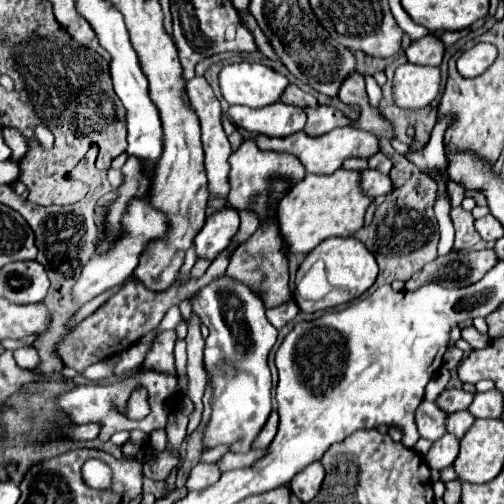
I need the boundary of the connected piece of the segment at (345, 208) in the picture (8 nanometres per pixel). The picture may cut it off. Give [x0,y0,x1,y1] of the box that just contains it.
[279,168,371,252]

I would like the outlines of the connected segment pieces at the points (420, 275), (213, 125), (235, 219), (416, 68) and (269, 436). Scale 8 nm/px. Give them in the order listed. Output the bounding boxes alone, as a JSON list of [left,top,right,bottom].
[[405,248,499,290],[187,76,231,196],[195,208,239,260],[395,64,441,108],[251,412,279,448]]

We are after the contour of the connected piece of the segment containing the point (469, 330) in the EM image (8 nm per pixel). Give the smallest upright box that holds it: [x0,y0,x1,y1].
[461,326,491,348]

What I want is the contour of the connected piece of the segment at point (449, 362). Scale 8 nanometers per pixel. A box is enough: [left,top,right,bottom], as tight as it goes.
[443,347,463,370]

